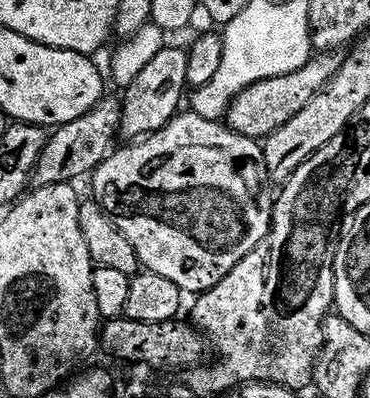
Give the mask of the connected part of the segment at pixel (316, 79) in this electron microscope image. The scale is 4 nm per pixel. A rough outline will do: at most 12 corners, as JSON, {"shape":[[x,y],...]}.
{"shape":[[311,57],[301,72],[257,82],[229,107],[235,133],[265,139],[294,118],[341,64]]}

